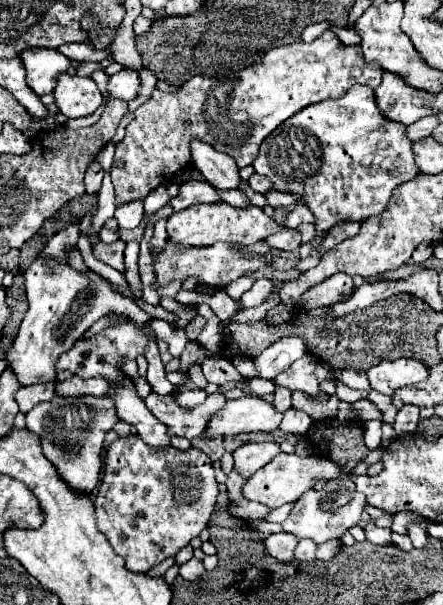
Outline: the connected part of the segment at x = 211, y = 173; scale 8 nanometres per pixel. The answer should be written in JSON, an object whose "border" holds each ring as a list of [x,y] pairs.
{"border":[[[194,140],[192,160],[194,160],[194,166],[204,174],[206,182],[218,190],[232,190],[232,188],[238,188],[242,182],[236,162],[224,152],[216,152],[210,144]]]}

